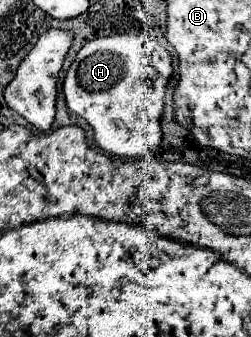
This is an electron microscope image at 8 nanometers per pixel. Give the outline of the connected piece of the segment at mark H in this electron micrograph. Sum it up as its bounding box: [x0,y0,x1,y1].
[64,35,172,157]

